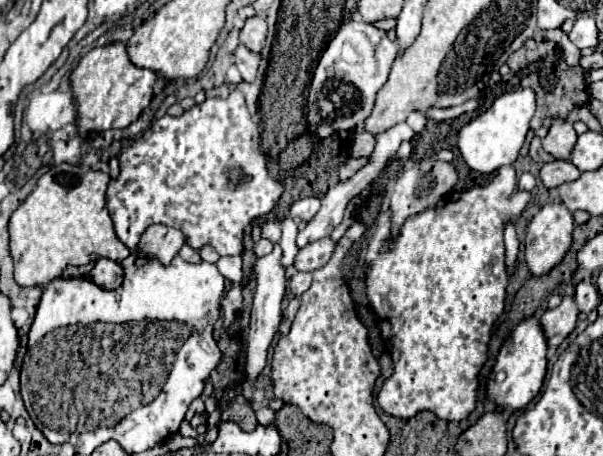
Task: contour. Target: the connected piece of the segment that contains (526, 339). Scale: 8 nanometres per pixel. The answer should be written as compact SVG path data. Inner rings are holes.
M526 318L522 324L514 328L514 332L508 336L508 340L502 344L500 354L496 358L494 370L504 370L506 378L504 382L488 382L486 384L486 398L494 402L498 410L510 410L518 412L526 404L532 402L532 398L540 392L544 376L546 376L546 338L542 334L538 318Z

